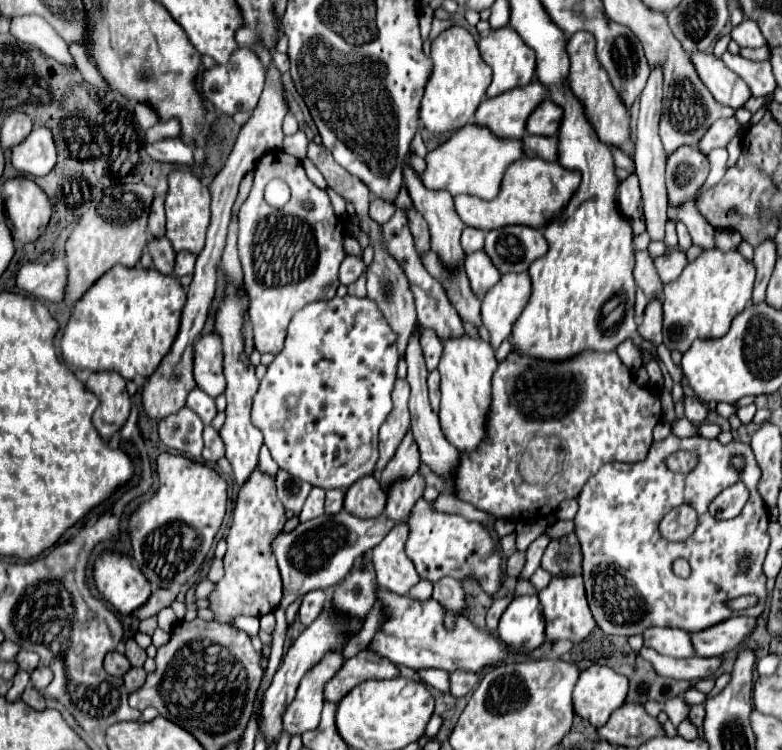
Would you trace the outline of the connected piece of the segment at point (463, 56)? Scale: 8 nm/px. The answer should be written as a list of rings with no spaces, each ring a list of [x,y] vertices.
[[[463,27],[445,29],[431,43],[431,61],[433,61],[433,71],[425,87],[419,119],[425,129],[439,135],[461,129],[463,125],[473,121],[473,115],[489,87],[491,69],[481,59],[473,35]]]

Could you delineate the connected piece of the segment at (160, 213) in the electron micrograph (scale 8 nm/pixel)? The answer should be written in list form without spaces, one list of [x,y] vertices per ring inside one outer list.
[[[157,195],[153,205],[151,205],[151,215],[149,215],[149,233],[159,239],[165,235],[165,211],[163,211],[163,201],[165,195]]]

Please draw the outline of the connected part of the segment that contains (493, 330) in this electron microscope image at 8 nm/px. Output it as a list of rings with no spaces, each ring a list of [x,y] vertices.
[[[527,273],[501,275],[499,283],[489,289],[481,305],[481,321],[489,331],[491,347],[497,349],[509,335],[523,313],[531,295],[531,281]]]

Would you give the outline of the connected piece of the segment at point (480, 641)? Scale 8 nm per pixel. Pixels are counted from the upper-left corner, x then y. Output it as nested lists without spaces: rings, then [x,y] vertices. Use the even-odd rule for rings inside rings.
[[[377,587],[375,597],[383,609],[385,619],[381,621],[379,637],[373,637],[367,649],[379,657],[393,661],[395,665],[405,665],[411,669],[437,667],[445,671],[467,669],[477,673],[483,667],[505,659],[505,651],[509,651],[509,647],[505,647],[497,637],[473,627],[473,623],[463,615],[455,615],[455,625],[451,629],[445,627],[447,609],[435,599],[419,601],[383,591],[381,587]]]

